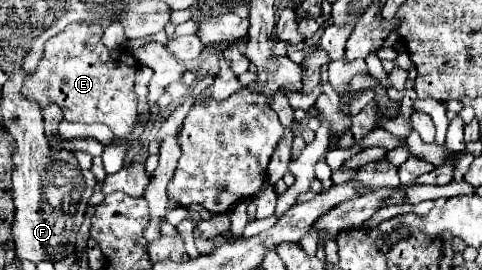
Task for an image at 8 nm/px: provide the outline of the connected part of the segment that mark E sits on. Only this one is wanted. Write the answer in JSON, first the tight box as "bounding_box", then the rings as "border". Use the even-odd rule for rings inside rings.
{"bounding_box":[22,23,138,139],"border":[[[70,23],[64,33],[52,37],[44,45],[44,55],[32,75],[22,85],[22,95],[28,101],[36,101],[40,107],[48,107],[56,103],[62,111],[66,121],[80,121],[80,123],[104,123],[108,125],[118,139],[124,139],[134,123],[136,123],[136,93],[134,93],[134,73],[138,61],[134,55],[124,49],[108,49],[102,43],[102,25],[96,23]]]}

